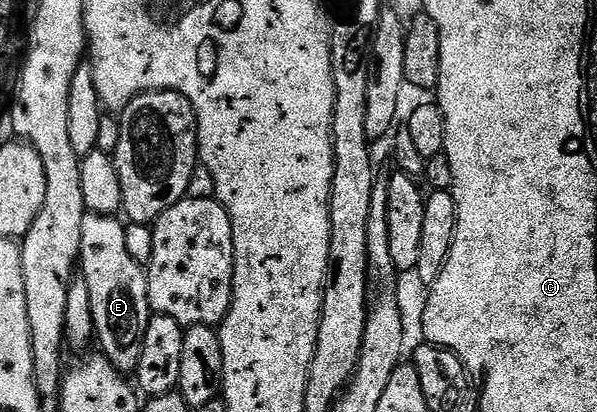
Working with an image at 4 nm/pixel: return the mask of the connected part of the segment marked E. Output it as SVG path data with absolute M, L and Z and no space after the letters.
M85 212L78 269L84 272L81 274L86 287L90 287L90 307L94 311L99 352L119 373L135 374L150 316L148 274L145 266L134 263L130 251L126 251L126 225L119 216Z

